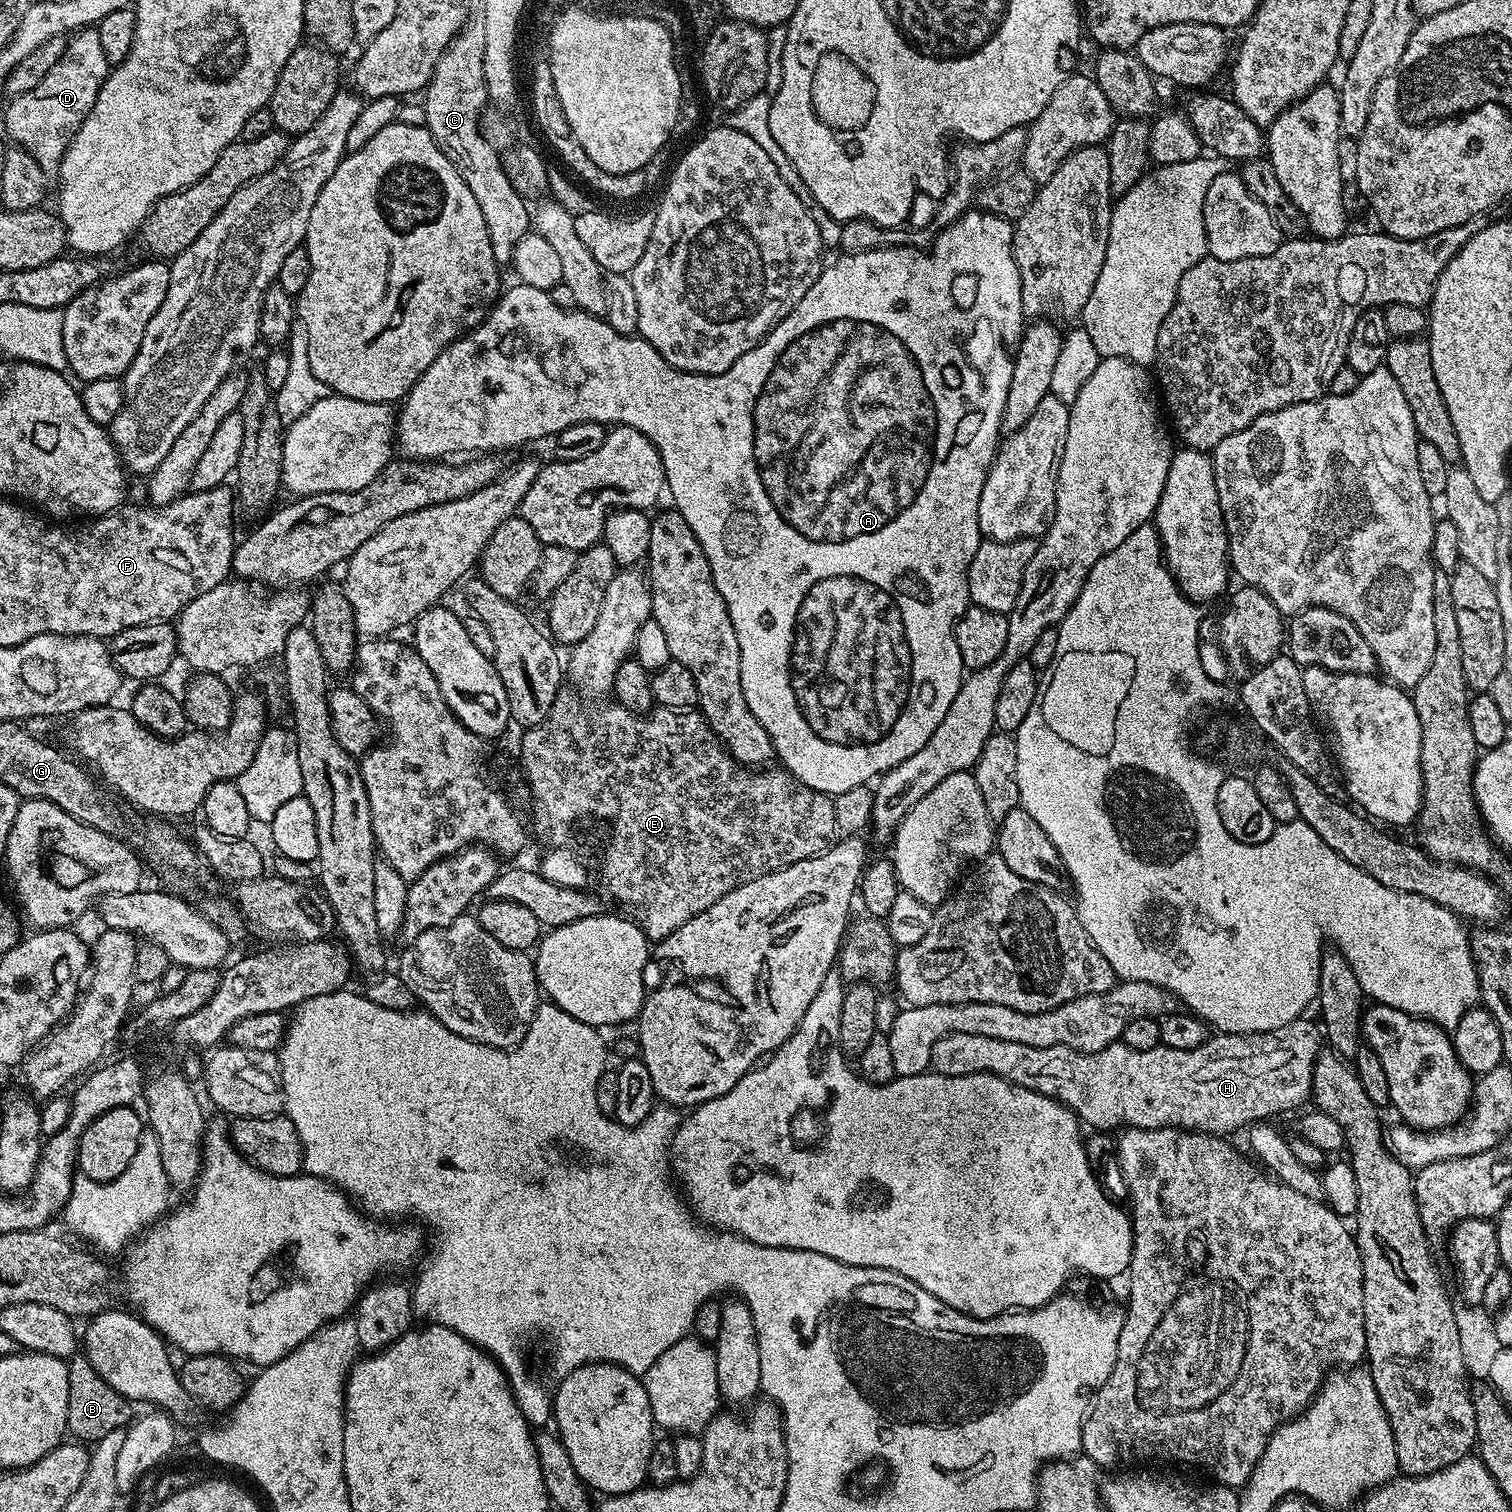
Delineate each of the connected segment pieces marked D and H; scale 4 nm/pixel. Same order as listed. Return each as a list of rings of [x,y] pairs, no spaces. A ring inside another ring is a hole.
[[[95,27],[81,28],[69,39],[62,58],[54,62],[50,74],[46,74],[46,78],[42,78],[34,90],[13,96],[7,101],[9,104],[4,112],[4,128],[8,131],[9,141],[34,154],[34,158],[38,158],[38,166],[42,166],[44,172],[59,173],[60,159],[90,114],[109,71],[110,66],[106,62],[106,54],[102,54],[102,42],[98,42]]]
[[[1308,1018],[1290,1022],[1273,1032],[1245,1036],[1216,1034],[1194,1050],[1174,1050],[1163,1046],[1154,1050],[1130,1050],[1130,1046],[1117,1042],[1097,1052],[1075,1052],[1066,1046],[1022,1046],[1022,1042],[982,1038],[982,1034],[946,1034],[934,1042],[930,1068],[947,1076],[989,1072],[1018,1086],[1026,1086],[1071,1108],[1092,1130],[1131,1126],[1229,1134],[1235,1128],[1247,1129],[1257,1122],[1276,1118],[1272,1116],[1279,1112],[1288,1112],[1299,1104],[1309,1103],[1314,1062],[1321,1050],[1321,1025],[1311,1024]]]

